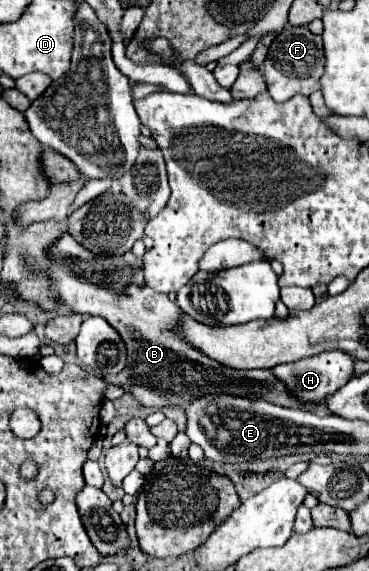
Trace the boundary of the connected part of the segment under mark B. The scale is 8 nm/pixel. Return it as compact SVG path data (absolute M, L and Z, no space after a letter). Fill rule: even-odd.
M64 234L50 250L50 282L52 290L60 294L60 300L68 310L78 314L102 316L118 330L126 348L128 364L112 378L112 384L122 384L140 404L162 408L162 406L186 406L190 398L198 394L238 394L246 398L262 398L280 406L298 406L306 410L326 410L326 404L302 404L292 398L282 382L272 376L270 370L230 370L212 358L204 358L198 350L190 350L182 338L174 338L166 330L166 322L174 322L178 306L162 292L156 292L144 282L144 262L128 250L122 256L98 256L80 246L70 234Z

